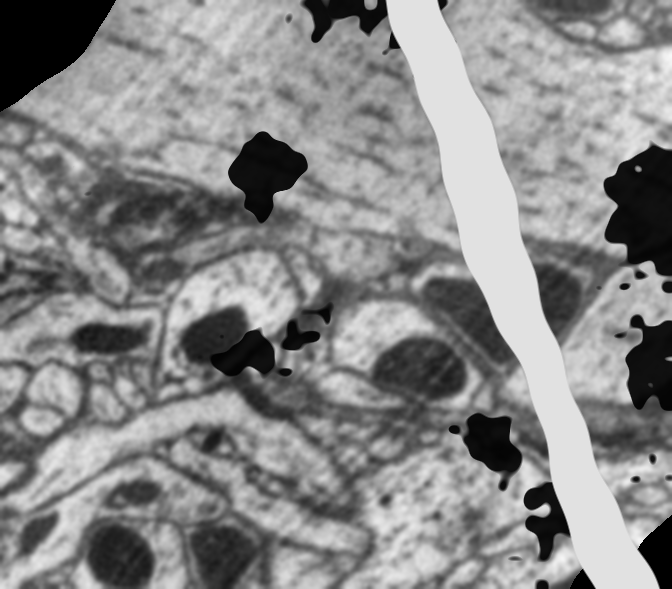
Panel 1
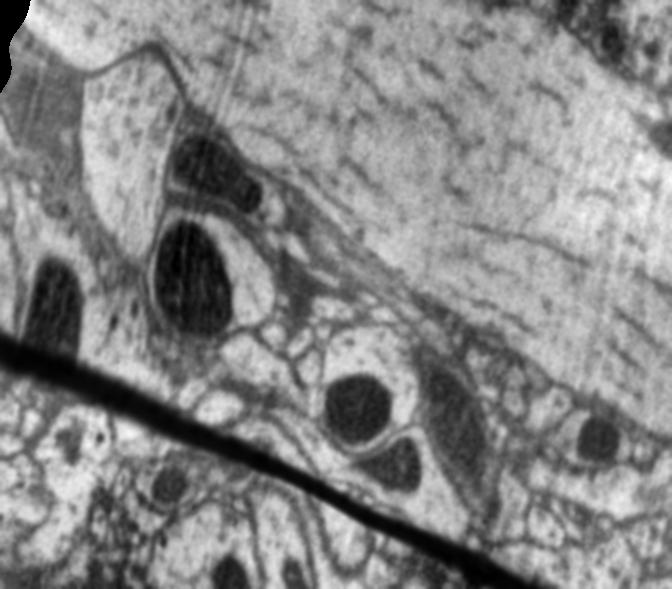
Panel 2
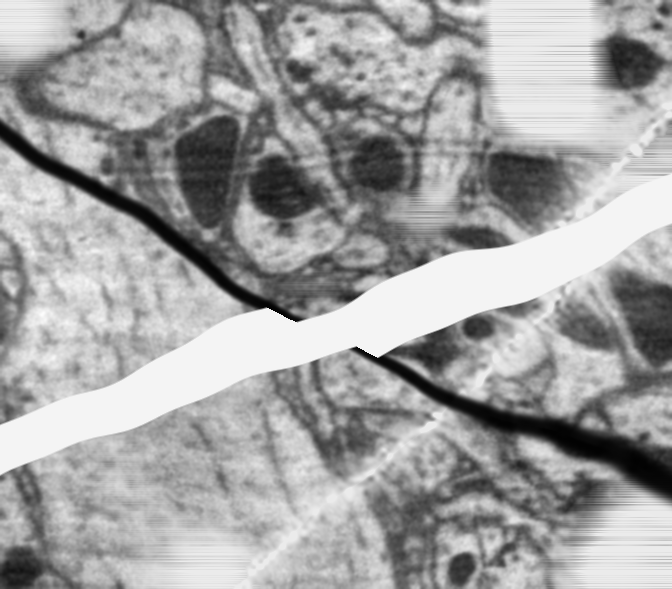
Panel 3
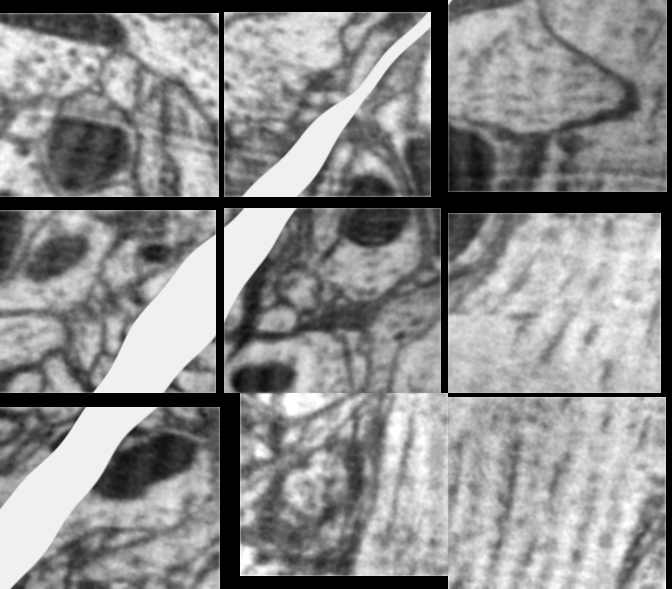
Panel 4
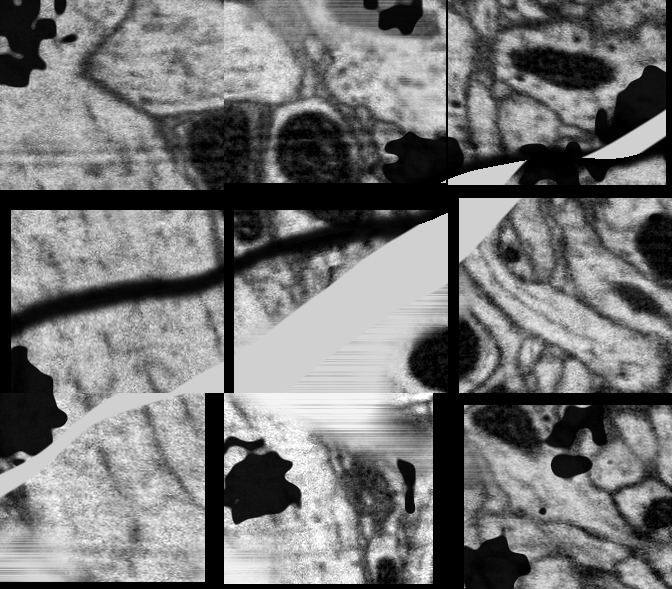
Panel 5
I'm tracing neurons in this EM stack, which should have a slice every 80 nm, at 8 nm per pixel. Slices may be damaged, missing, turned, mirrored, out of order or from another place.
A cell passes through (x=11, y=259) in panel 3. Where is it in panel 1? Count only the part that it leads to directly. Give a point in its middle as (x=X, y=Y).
(x=620, y=33)

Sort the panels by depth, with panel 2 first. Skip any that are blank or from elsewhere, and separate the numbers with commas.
2, 5, 1, 4, 3

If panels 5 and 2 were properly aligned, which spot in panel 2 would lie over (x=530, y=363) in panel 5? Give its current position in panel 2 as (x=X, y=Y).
(x=350, y=489)

